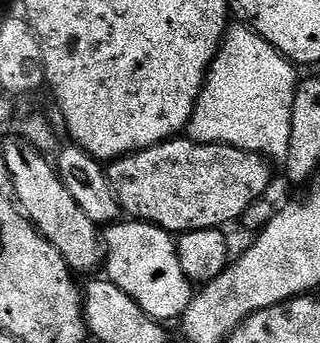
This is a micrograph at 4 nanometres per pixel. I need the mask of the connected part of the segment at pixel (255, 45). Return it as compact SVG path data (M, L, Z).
M244 24L230 25L225 31L219 52L205 77L205 88L197 97L193 115L187 127L188 137L195 142L212 146L234 146L240 150L249 150L270 160L284 160L287 148L291 144L291 108L295 104L295 92L299 74L294 63L281 53L263 36L259 36Z

